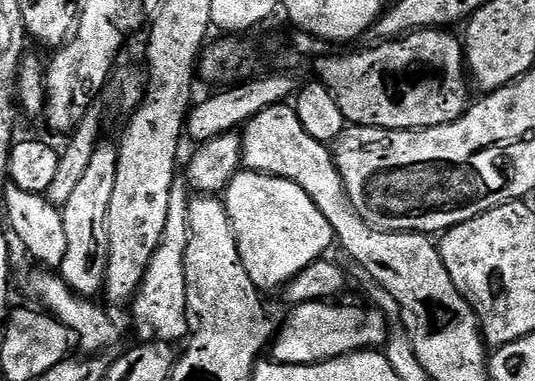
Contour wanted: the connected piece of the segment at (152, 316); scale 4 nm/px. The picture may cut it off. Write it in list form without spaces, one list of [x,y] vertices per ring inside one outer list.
[[[177,180],[172,186],[166,232],[150,260],[150,268],[146,272],[144,282],[137,290],[130,306],[130,309],[136,313],[137,320],[145,322],[156,333],[155,337],[160,340],[187,339],[190,334],[190,319],[186,304],[186,268],[184,267],[188,243],[189,201],[189,187],[183,181]]]

